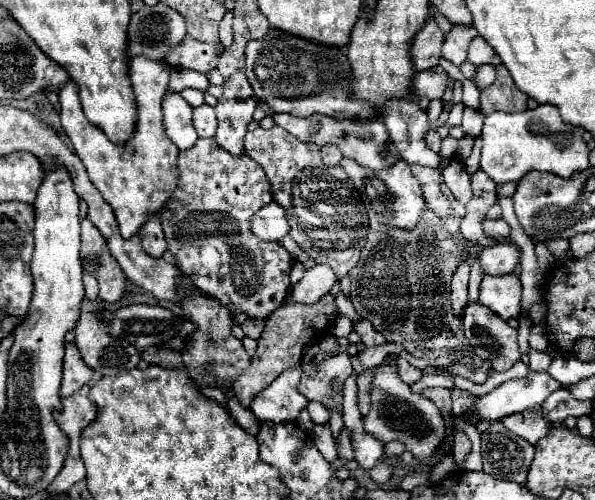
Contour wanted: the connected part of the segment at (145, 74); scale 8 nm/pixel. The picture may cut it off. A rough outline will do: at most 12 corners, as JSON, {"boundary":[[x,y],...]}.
{"boundary":[[133,57],[137,131],[111,143],[87,121],[77,85],[61,125],[123,239],[167,205],[179,149],[161,101],[171,67]]}

